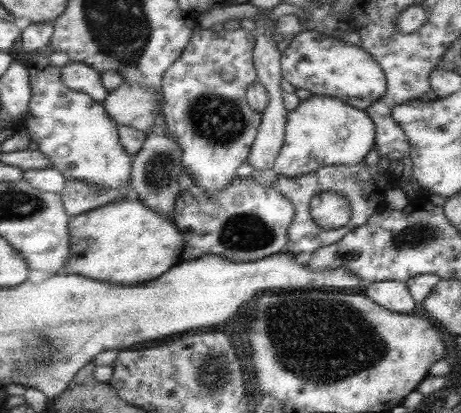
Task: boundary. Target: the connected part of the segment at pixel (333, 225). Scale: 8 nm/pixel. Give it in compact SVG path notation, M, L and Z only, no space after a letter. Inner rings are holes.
M321 191L311 198L310 215L321 229L338 229L348 223L351 204L343 195L332 191Z

